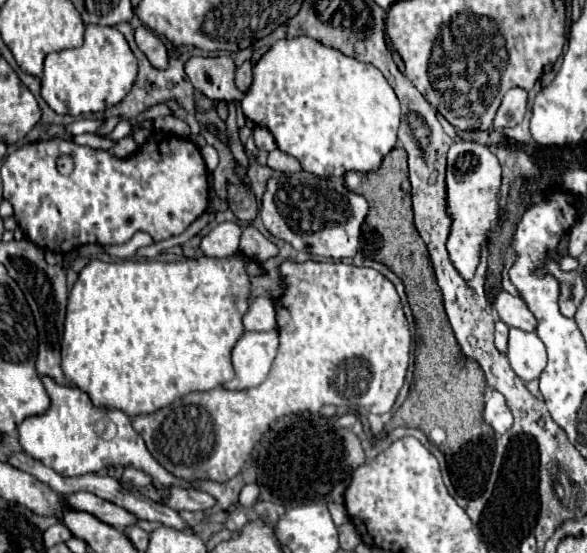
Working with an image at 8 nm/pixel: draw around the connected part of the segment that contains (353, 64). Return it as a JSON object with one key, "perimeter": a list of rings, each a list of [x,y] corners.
{"perimeter":[[[310,36],[278,40],[254,64],[252,84],[242,98],[242,110],[254,124],[268,128],[278,148],[284,154],[294,156],[304,172],[312,172],[322,178],[338,178],[348,170],[378,170],[384,156],[396,146],[400,124],[400,102],[376,66],[350,58]]]}

